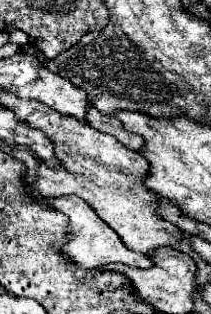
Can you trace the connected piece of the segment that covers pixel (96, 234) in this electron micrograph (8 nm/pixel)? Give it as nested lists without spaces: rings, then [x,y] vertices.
[[[61,196],[61,198],[55,198],[55,200],[45,200],[45,204],[49,204],[51,208],[55,208],[55,210],[69,216],[69,230],[75,236],[73,236],[73,240],[69,240],[63,246],[63,250],[77,266],[81,266],[81,268],[97,268],[97,266],[113,264],[113,262],[121,262],[121,264],[137,266],[137,268],[151,268],[153,266],[153,262],[147,256],[125,248],[119,234],[115,234],[115,230],[107,222],[103,222],[85,200],[81,200],[77,196]]]

